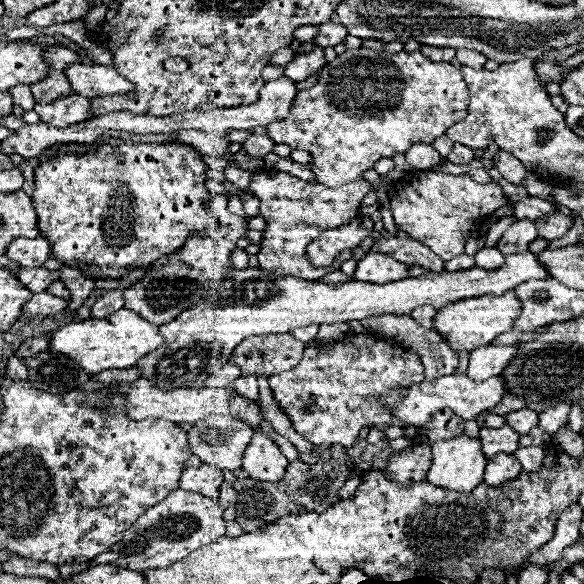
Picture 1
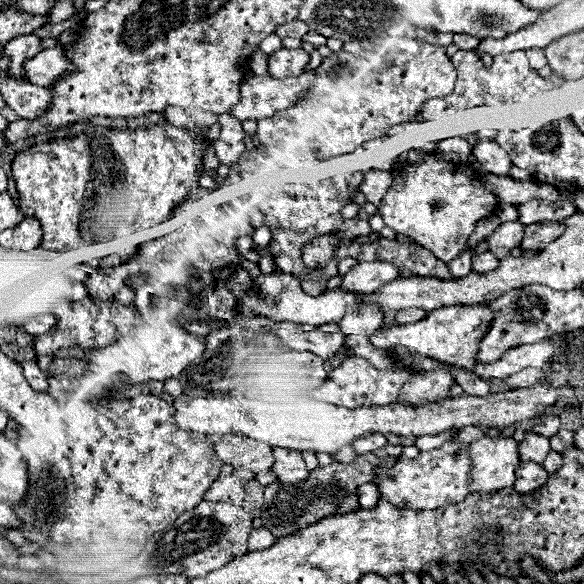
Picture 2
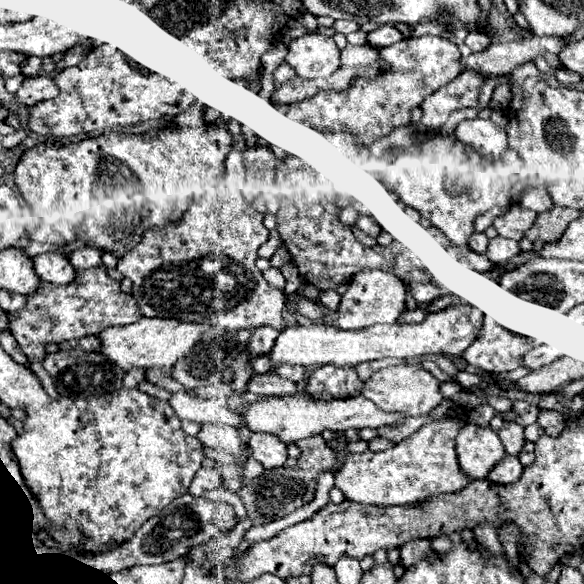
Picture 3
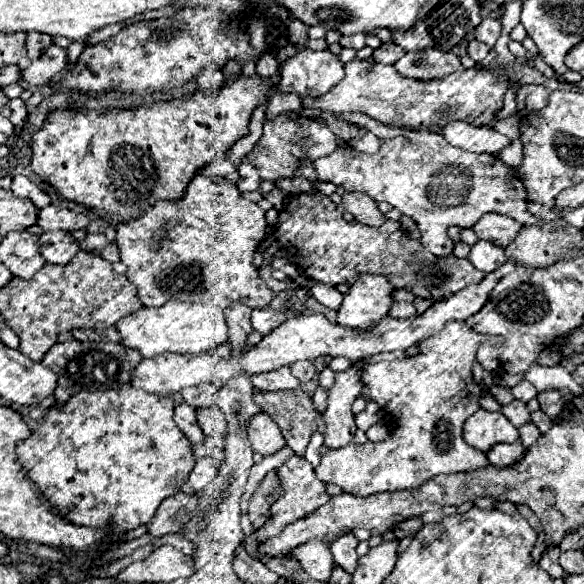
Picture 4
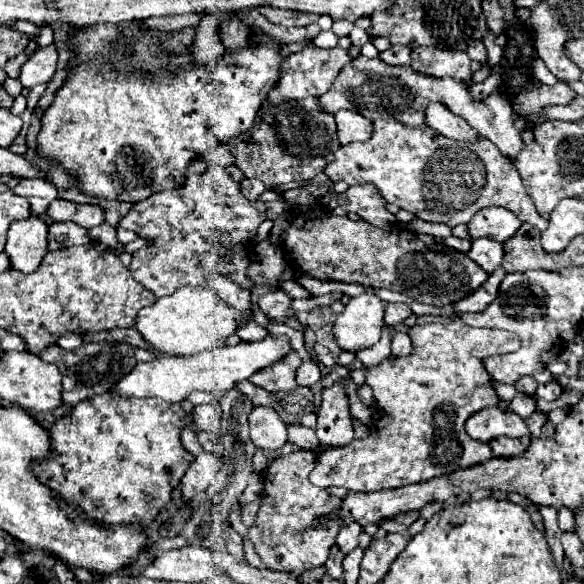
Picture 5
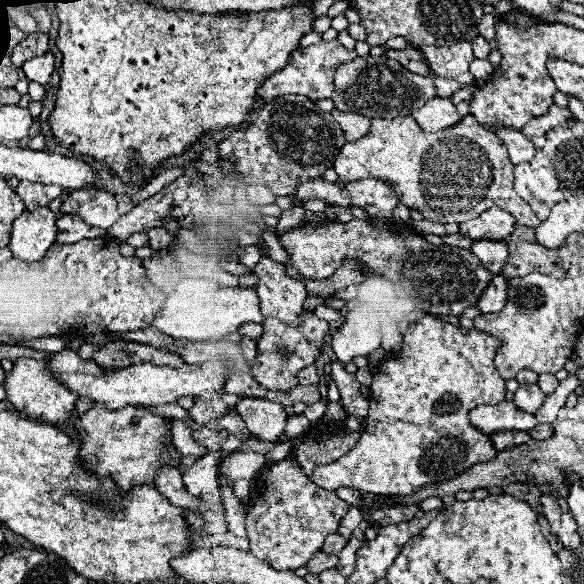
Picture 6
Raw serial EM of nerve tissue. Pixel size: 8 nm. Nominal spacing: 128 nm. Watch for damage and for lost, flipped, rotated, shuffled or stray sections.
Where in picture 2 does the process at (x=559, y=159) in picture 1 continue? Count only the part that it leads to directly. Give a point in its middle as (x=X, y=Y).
(x=537, y=134)

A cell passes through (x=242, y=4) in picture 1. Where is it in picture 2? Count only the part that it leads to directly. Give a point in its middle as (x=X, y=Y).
(x=180, y=38)

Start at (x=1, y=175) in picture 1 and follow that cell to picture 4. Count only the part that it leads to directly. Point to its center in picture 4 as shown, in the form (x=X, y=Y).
(x=23, y=187)

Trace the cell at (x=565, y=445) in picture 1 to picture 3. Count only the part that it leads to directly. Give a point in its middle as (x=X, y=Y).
(x=553, y=422)

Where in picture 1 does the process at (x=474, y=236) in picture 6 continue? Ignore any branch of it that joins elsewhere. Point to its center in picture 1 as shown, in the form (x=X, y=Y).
(x=516, y=240)

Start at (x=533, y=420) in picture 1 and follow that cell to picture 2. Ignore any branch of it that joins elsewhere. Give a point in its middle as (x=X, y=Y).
(x=550, y=426)

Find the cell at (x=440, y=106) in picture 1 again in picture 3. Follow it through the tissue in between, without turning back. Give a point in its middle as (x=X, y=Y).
(x=419, y=67)

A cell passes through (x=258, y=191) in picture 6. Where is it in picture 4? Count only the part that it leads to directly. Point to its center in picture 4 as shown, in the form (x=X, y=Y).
(x=250, y=181)

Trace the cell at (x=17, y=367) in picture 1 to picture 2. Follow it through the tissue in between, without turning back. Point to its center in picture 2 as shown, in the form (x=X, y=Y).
(x=32, y=373)

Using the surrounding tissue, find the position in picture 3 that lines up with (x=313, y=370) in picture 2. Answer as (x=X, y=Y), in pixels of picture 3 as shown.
(x=290, y=362)

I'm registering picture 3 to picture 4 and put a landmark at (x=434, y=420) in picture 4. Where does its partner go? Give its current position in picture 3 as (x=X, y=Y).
(x=434, y=432)

